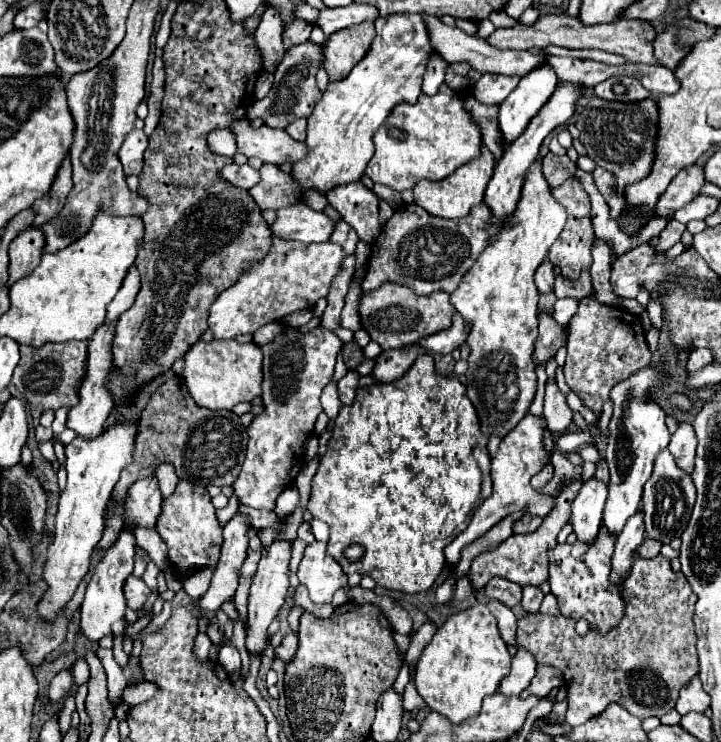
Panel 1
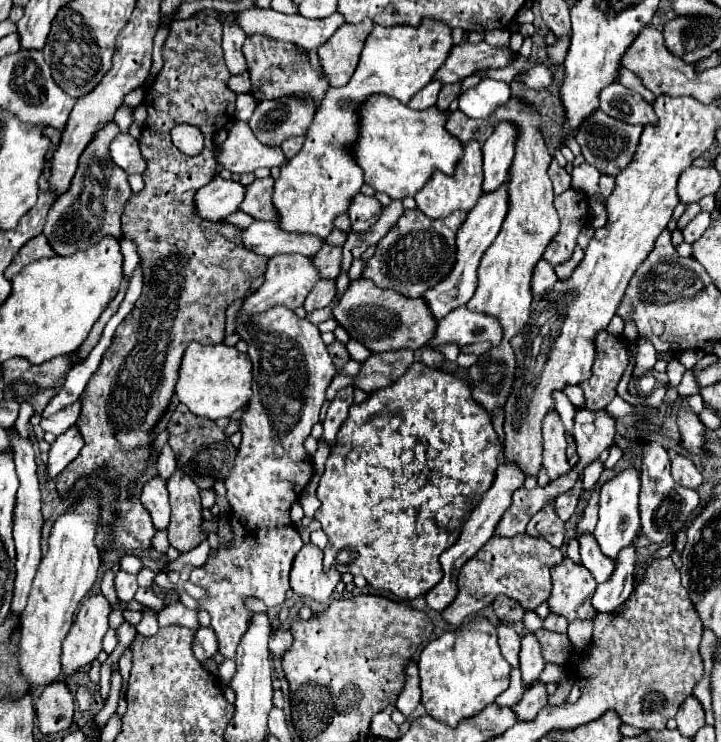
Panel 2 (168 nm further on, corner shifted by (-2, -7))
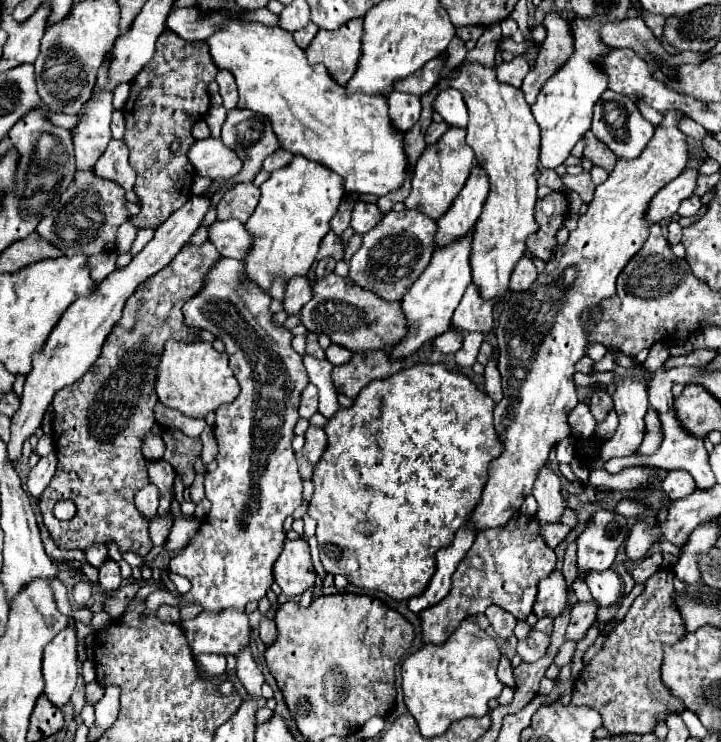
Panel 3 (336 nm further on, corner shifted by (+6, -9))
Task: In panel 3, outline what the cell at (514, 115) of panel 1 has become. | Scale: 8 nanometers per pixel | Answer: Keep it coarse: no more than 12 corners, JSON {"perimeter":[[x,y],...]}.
{"perimeter":[[474,165],[450,211],[436,221],[434,249],[468,235],[488,197]]}

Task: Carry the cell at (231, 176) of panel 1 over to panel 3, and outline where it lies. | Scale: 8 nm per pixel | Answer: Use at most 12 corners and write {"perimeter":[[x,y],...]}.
{"perimeter":[[192,195],[154,239],[80,297],[26,377],[6,445],[12,465],[54,393],[92,367],[128,297],[198,231]]}

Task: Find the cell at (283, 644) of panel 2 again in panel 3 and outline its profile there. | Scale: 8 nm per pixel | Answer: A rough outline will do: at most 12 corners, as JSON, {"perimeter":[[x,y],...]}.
{"perimeter":[[268,617],[260,621],[260,639],[266,645],[276,639],[276,625]]}

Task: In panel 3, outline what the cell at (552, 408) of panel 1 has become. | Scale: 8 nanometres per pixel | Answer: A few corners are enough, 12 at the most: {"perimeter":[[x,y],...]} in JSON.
{"perimeter":[[540,469],[532,495],[536,519],[558,523],[566,509],[560,477]]}

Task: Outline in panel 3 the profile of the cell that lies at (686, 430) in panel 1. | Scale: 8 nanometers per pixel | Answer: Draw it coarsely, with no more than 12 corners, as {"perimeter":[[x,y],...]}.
{"perimeter":[[670,471],[662,481],[662,491],[670,501],[694,493],[690,473]]}

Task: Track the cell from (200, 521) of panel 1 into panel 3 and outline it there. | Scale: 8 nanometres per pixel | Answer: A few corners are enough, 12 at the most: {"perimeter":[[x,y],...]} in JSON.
{"perimeter":[[146,461],[148,477],[160,489],[160,515],[170,513],[174,469]]}

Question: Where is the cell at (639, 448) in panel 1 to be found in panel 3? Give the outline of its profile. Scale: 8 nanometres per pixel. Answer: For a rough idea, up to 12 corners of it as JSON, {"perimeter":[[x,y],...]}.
{"perimeter":[[598,511],[576,541],[578,577],[612,567],[628,521]]}

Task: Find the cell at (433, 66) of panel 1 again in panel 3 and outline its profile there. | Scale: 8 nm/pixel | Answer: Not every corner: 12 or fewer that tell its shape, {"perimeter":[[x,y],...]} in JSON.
{"perimeter":[[388,95],[392,125],[406,133],[420,117],[420,97]]}

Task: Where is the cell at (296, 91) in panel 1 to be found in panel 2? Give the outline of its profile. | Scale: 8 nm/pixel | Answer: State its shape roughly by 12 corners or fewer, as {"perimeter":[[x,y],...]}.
{"perimeter":[[282,97],[258,103],[252,133],[266,145],[306,135],[314,101]]}

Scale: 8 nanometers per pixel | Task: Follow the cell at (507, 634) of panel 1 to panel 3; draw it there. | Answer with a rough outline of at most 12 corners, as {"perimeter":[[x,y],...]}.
{"perimeter":[[506,657],[500,659],[498,679],[514,689],[512,665]]}

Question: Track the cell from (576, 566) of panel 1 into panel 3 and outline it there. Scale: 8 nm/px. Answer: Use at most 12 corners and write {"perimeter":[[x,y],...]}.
{"perimeter":[[552,571],[538,583],[534,615],[556,617],[566,609],[566,581]]}

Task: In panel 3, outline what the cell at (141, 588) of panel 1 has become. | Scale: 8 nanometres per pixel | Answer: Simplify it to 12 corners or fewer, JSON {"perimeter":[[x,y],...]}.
{"perimeter":[[108,559],[98,567],[98,583],[104,591],[120,587],[120,567]]}

